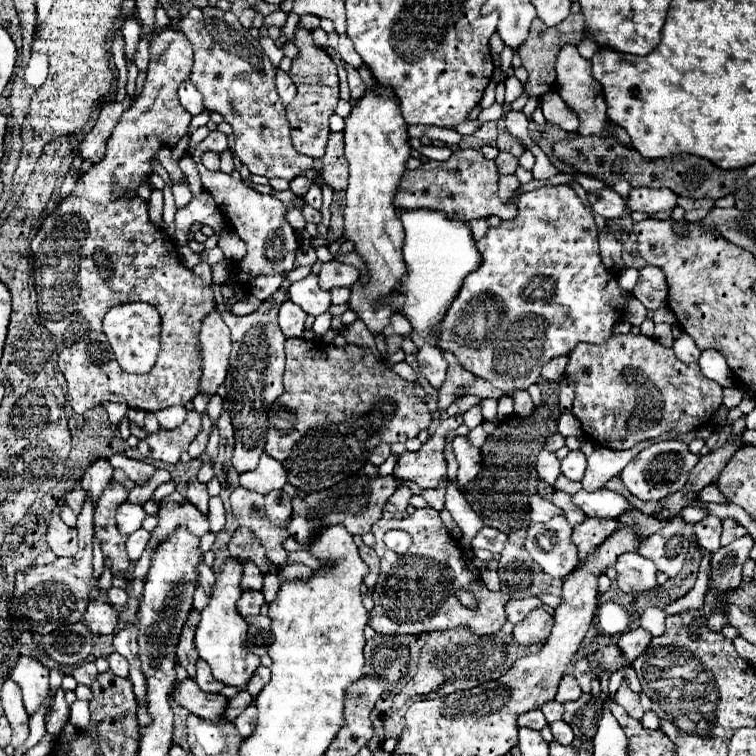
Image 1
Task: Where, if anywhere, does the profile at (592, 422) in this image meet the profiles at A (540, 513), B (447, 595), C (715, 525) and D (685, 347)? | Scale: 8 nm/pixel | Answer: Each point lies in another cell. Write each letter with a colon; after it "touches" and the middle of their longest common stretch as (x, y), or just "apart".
A: apart
B: apart
C: apart
D: touches (680, 358)

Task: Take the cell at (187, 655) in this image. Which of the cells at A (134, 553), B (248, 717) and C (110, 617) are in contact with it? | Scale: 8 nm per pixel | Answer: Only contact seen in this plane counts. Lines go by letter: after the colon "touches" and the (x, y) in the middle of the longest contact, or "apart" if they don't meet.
A: apart
B: apart
C: apart

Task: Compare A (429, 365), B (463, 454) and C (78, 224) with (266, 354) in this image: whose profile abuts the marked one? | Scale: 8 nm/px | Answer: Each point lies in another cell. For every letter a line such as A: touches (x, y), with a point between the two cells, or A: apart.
A: apart
B: apart
C: touches (213, 296)

